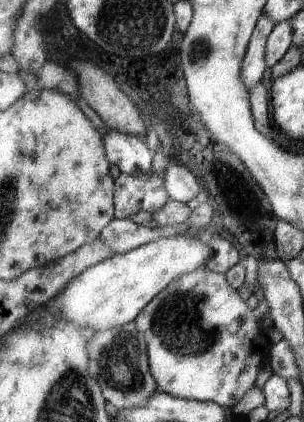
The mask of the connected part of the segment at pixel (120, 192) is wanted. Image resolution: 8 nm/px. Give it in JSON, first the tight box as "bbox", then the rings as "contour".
{"bbox":[115,171,170,219],"contour":[[[165,171],[139,176],[120,173],[115,179],[115,216],[129,219],[140,210],[154,213],[165,207],[170,195],[166,191],[164,174]]]}

